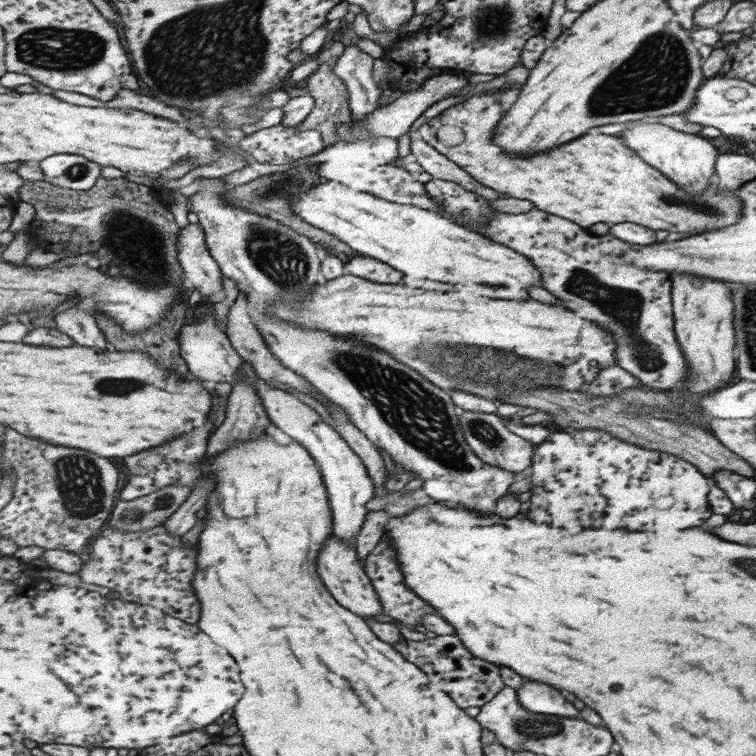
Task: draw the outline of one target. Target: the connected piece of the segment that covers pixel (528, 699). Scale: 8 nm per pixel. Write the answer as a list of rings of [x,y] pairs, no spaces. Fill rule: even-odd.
[[[525,680],[523,687],[518,690],[519,702],[523,708],[543,715],[579,716],[581,712],[551,684],[539,680]]]

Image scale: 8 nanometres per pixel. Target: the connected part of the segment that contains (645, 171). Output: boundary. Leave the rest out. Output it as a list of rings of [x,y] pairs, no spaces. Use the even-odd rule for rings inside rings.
[[[475,95],[468,100],[451,106],[444,110],[437,118],[424,121],[418,132],[431,146],[434,146],[441,154],[453,160],[458,166],[465,169],[477,181],[485,186],[495,188],[497,192],[505,192],[513,198],[519,200],[531,200],[537,204],[537,208],[563,216],[567,220],[577,222],[583,228],[589,228],[593,224],[605,222],[605,224],[621,224],[623,222],[633,222],[633,224],[643,224],[645,228],[651,230],[666,230],[668,233],[685,234],[691,237],[699,234],[709,233],[719,228],[725,228],[729,224],[735,224],[741,212],[741,201],[733,191],[723,189],[719,191],[715,185],[710,184],[695,195],[689,195],[685,189],[676,185],[674,181],[659,172],[658,169],[647,165],[642,157],[629,148],[620,135],[607,136],[607,134],[587,134],[581,136],[579,140],[573,140],[573,144],[565,144],[561,148],[555,148],[551,152],[531,156],[529,158],[513,158],[501,152],[491,152],[491,138],[493,130],[503,118],[505,110],[497,102],[497,96]],[[441,126],[455,126],[464,132],[464,140],[458,145],[447,146],[439,140],[437,130]]]

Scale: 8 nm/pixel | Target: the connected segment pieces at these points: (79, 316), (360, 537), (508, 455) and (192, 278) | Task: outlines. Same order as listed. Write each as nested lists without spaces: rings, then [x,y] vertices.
[[[69,308],[67,312],[59,314],[57,328],[75,338],[77,344],[81,346],[97,346],[97,348],[107,346],[107,338],[103,330],[97,326],[97,318],[83,308]]]
[[[368,511],[365,524],[361,526],[359,534],[356,536],[355,544],[357,544],[357,554],[359,560],[365,566],[365,559],[369,553],[379,545],[379,541],[385,536],[385,526],[391,522],[393,518],[385,511]]]
[[[464,410],[459,414],[462,420],[463,434],[481,460],[486,461],[487,464],[495,465],[497,468],[505,468],[509,472],[515,472],[515,474],[523,474],[532,468],[536,453],[535,445],[508,430],[505,427],[506,418],[500,417],[498,414]]]
[[[187,224],[181,227],[179,237],[179,260],[185,269],[185,279],[187,284],[193,287],[198,295],[203,294],[208,298],[213,298],[215,294],[223,291],[223,271],[219,263],[211,256],[208,244],[206,243],[206,233],[200,224]]]

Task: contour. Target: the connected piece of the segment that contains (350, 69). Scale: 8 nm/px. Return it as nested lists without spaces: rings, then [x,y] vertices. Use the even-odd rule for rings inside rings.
[[[356,44],[345,48],[337,63],[335,72],[351,88],[351,112],[355,112],[355,120],[365,120],[378,110],[377,100],[383,94],[373,80],[375,59],[362,52]]]

